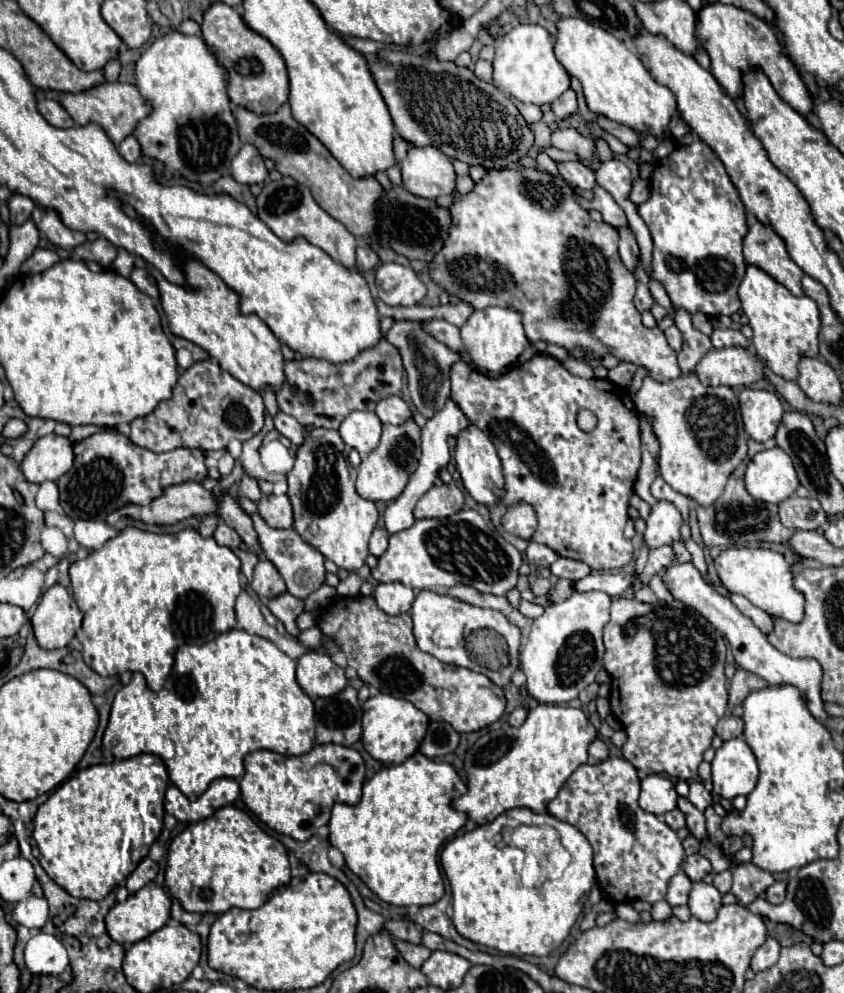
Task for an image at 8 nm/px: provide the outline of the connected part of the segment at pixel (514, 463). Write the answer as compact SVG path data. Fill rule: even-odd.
M535 354L525 364L513 368L497 380L491 380L475 370L467 362L457 362L451 368L451 398L459 404L469 422L477 424L497 448L503 464L505 494L495 508L491 508L491 522L495 530L513 544L519 552L525 552L527 542L513 538L503 530L501 518L515 500L525 500L537 510L539 526L533 534L533 542L545 544L559 556L581 560L593 570L617 570L633 558L633 544L623 536L623 528L629 520L629 498L641 466L641 440L639 440L639 414L627 388L613 384L607 378L579 378L569 374L559 360L549 354ZM589 410L597 416L593 432L583 432L577 426L577 412Z

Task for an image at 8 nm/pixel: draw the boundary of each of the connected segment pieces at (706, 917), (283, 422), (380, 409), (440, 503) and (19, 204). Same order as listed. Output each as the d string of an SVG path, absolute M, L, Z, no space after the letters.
M695 882L689 894L689 910L701 922L713 922L721 908L721 894L713 884Z
M279 412L275 416L275 428L281 436L289 438L295 446L301 446L301 442L305 440L303 438L303 426L293 416L287 416L285 412Z
M389 396L381 400L375 408L375 414L383 424L393 424L393 426L399 426L401 422L407 422L411 418L409 406L399 396Z
M455 484L433 486L415 506L415 518L447 518L463 508L465 496Z
M13 194L9 198L9 210L11 210L11 220L9 224L11 226L19 226L19 224L25 224L29 218L31 218L31 212L33 212L33 200L27 198L27 196L21 196L21 194Z

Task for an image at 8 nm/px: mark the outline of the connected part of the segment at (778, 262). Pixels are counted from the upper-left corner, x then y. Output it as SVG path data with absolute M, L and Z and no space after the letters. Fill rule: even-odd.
M753 222L743 238L743 256L747 264L753 264L775 278L791 294L803 296L801 278L803 270L789 258L785 242L773 232L773 228Z

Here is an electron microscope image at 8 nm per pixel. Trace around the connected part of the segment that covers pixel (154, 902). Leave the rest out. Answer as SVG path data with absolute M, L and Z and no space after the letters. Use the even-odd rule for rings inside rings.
M147 884L139 892L129 894L129 898L125 902L117 902L107 912L107 916L105 916L107 934L119 944L139 942L141 938L147 938L149 934L153 934L155 930L165 926L165 922L169 920L169 908L171 908L171 898L167 896L167 892L157 884Z

